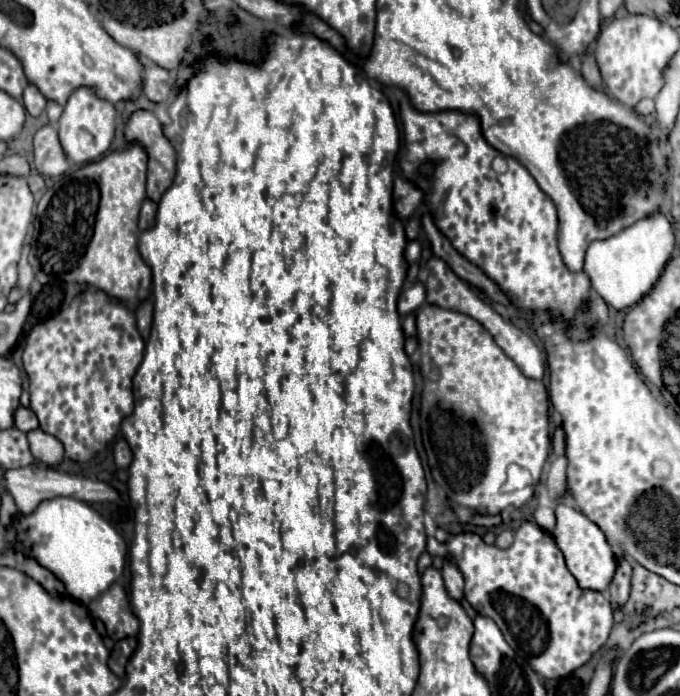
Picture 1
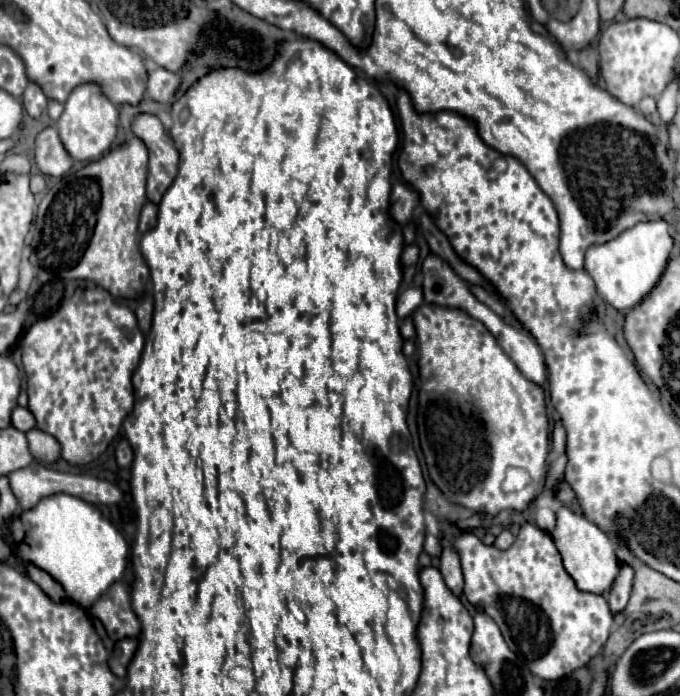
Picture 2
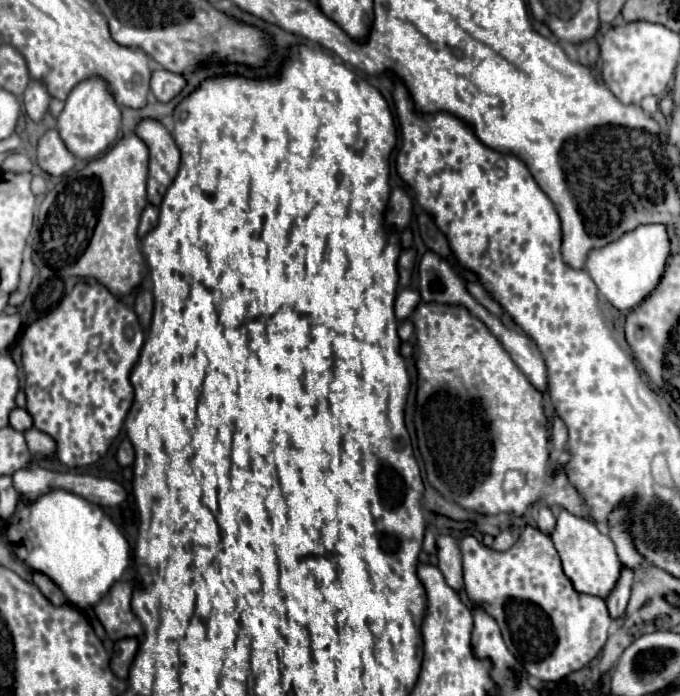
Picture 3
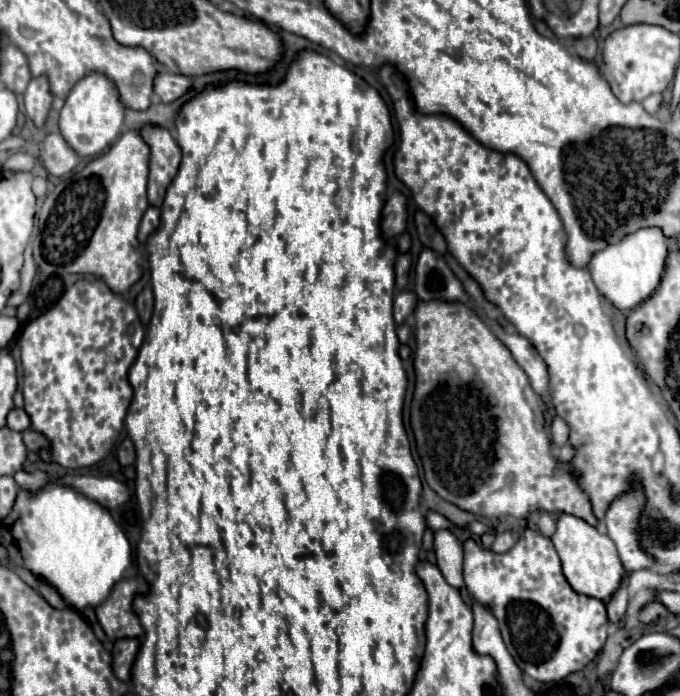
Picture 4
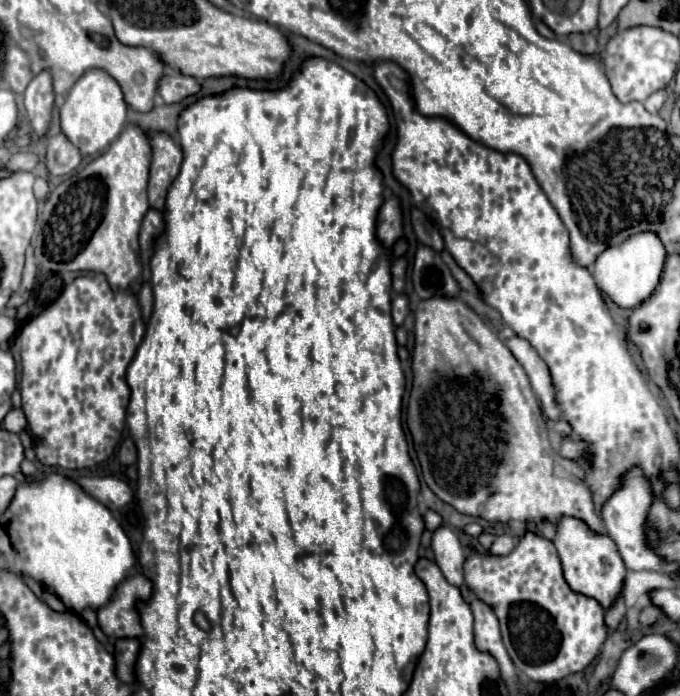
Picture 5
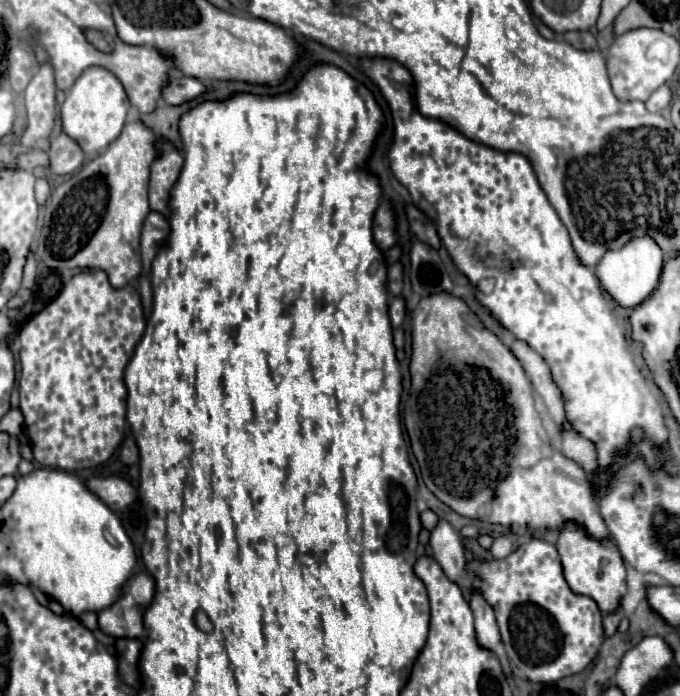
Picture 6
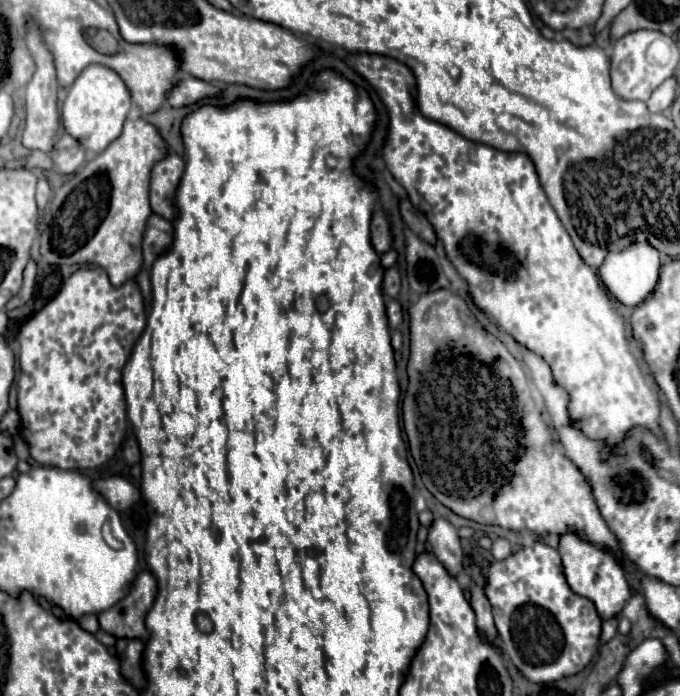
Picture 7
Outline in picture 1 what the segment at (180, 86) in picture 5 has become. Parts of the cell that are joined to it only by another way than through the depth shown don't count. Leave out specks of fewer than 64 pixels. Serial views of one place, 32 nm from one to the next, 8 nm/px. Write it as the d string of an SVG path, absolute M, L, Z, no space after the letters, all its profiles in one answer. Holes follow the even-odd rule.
M146 66L144 70L144 94L152 102L168 102L176 86L176 78L160 68L160 66Z

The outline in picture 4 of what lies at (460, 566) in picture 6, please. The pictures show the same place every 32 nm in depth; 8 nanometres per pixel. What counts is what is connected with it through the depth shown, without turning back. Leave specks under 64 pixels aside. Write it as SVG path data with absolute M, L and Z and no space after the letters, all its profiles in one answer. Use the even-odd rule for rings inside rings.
M450 530L434 532L434 554L436 554L436 564L444 574L446 582L454 588L464 586L464 578L462 578L464 550L458 538Z

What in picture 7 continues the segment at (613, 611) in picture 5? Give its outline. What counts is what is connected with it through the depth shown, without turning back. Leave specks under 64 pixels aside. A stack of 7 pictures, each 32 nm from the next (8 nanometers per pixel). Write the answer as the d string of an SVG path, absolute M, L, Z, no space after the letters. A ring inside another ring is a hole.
M618 618L612 620L604 620L602 622L602 634L600 634L600 644L610 642L616 636L616 626L618 626Z

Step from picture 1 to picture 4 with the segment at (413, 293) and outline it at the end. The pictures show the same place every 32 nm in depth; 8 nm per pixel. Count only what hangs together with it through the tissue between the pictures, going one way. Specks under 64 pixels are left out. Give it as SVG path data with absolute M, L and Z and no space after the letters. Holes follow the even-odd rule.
M412 292L396 294L396 298L394 298L394 320L396 320L396 324L402 324L406 320L406 316L414 308L414 302L416 302L416 298Z

